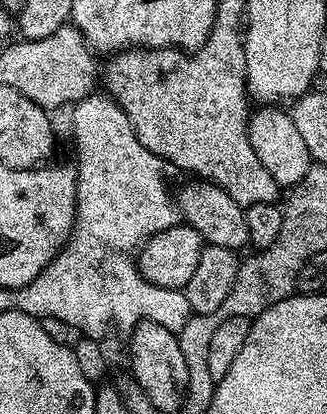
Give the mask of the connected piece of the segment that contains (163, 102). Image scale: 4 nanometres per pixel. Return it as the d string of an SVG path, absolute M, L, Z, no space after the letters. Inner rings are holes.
M213 27L208 40L193 53L173 48L131 48L113 58L106 66L105 89L128 116L144 148L171 167L179 166L190 174L198 174L194 176L199 179L213 182L244 208L279 201L280 188L268 168L260 164L246 131L248 96L240 96L240 88L232 88L232 76L222 70L220 30ZM204 88L224 88L230 98L236 96L236 104L210 106L204 100Z

